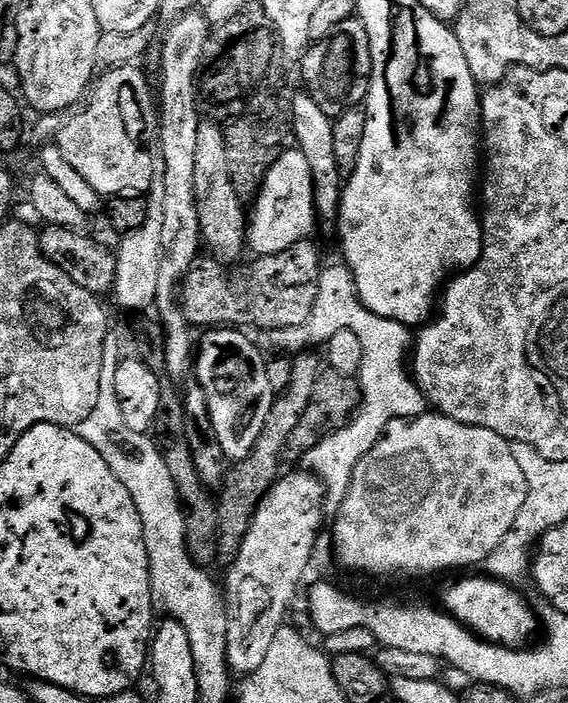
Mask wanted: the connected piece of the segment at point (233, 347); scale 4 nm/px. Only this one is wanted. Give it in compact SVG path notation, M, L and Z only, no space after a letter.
M225 326L213 327L203 334L194 356L194 376L205 391L210 418L225 457L232 462L244 460L254 450L266 414L270 414L274 399L272 380L268 377L263 354L256 349L247 331Z

